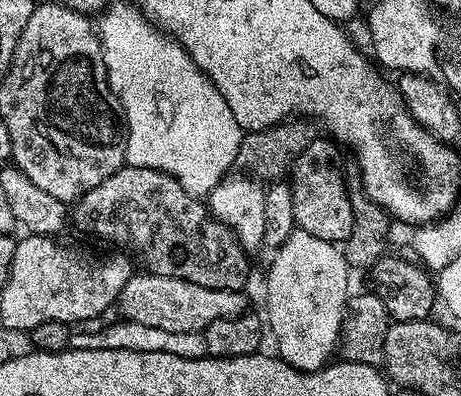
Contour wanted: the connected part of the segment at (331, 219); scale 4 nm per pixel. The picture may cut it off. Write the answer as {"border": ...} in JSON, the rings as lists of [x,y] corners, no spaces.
{"border":[[[315,138],[296,158],[288,173],[292,190],[294,218],[301,231],[312,234],[329,244],[341,245],[352,234],[352,202],[346,189],[347,173],[342,173],[342,156],[339,145],[333,139]]]}

